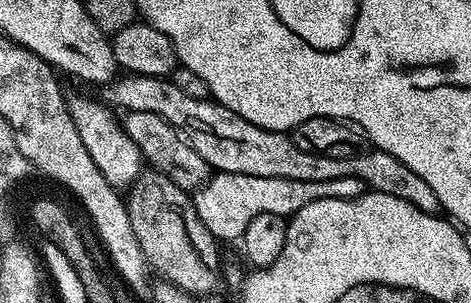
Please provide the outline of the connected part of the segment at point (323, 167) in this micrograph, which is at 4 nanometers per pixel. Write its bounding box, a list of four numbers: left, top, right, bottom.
[103,74,442,214]

